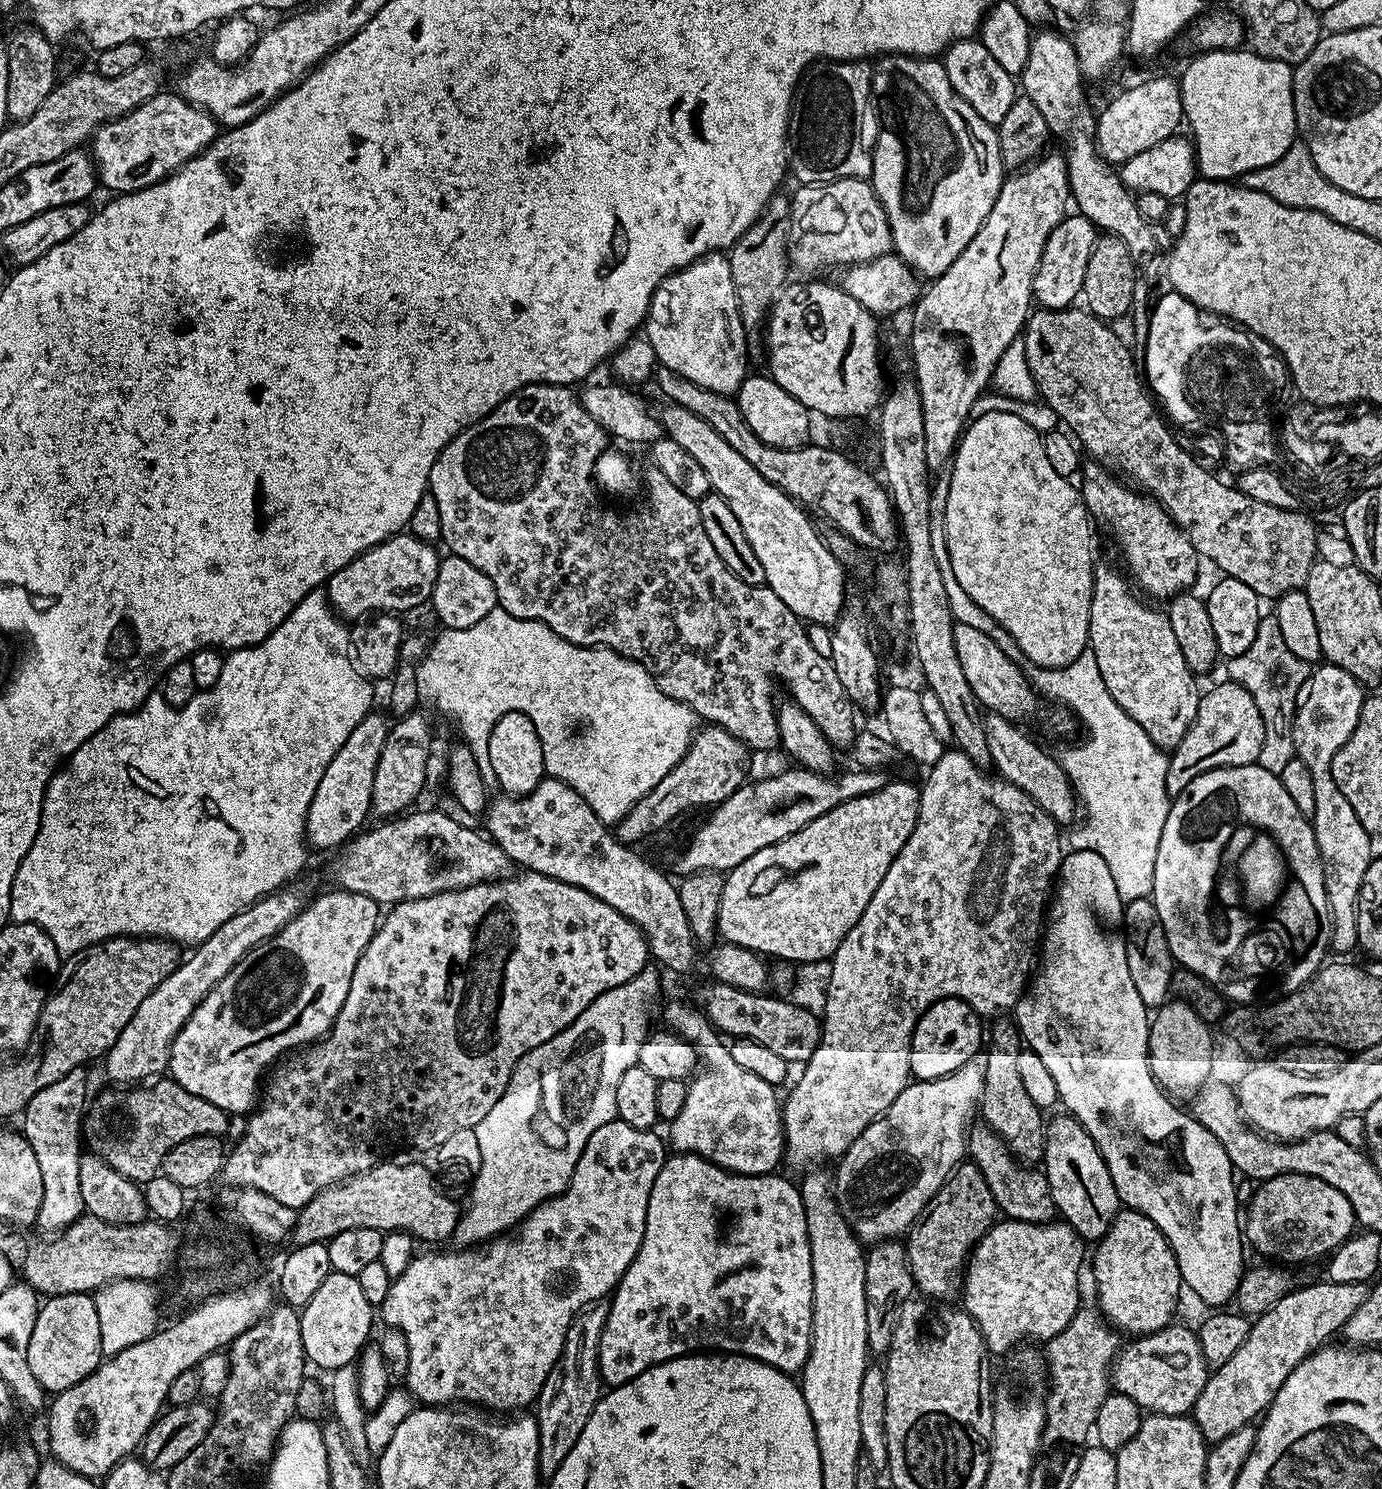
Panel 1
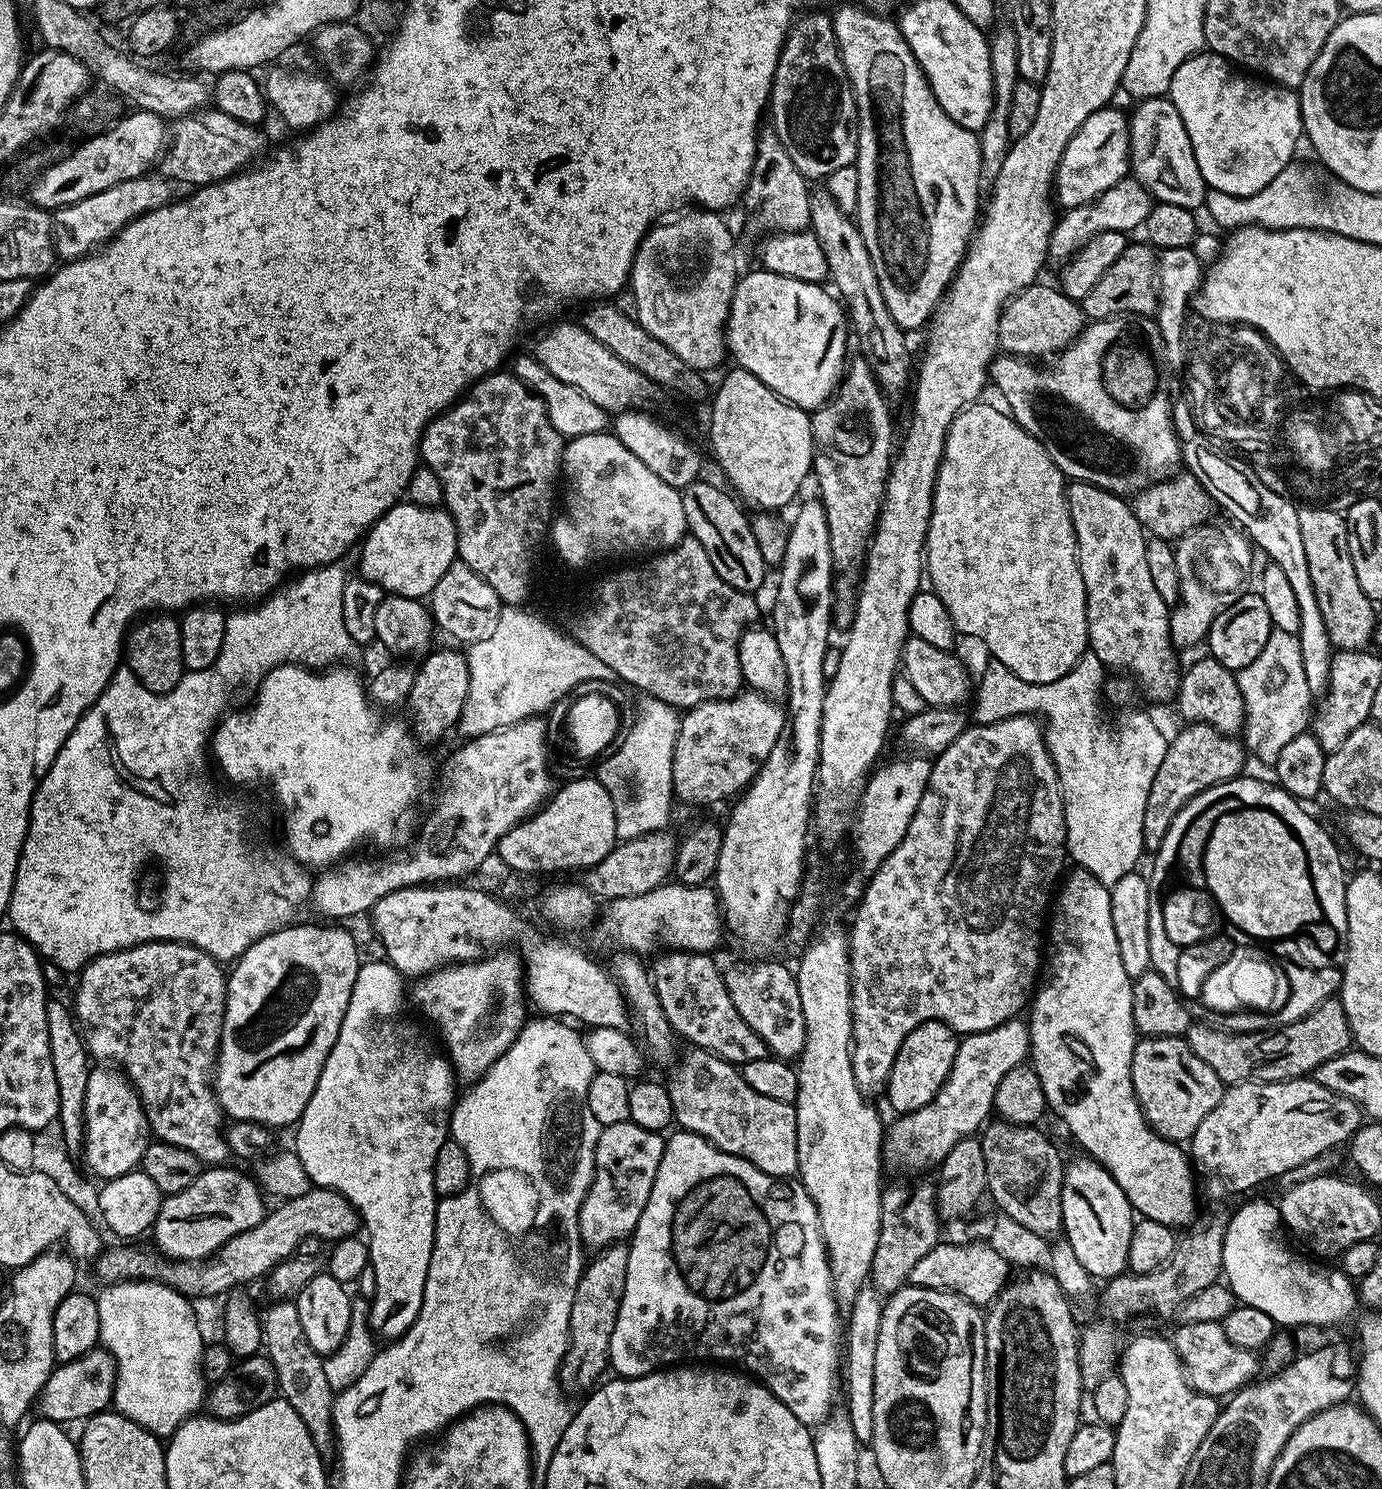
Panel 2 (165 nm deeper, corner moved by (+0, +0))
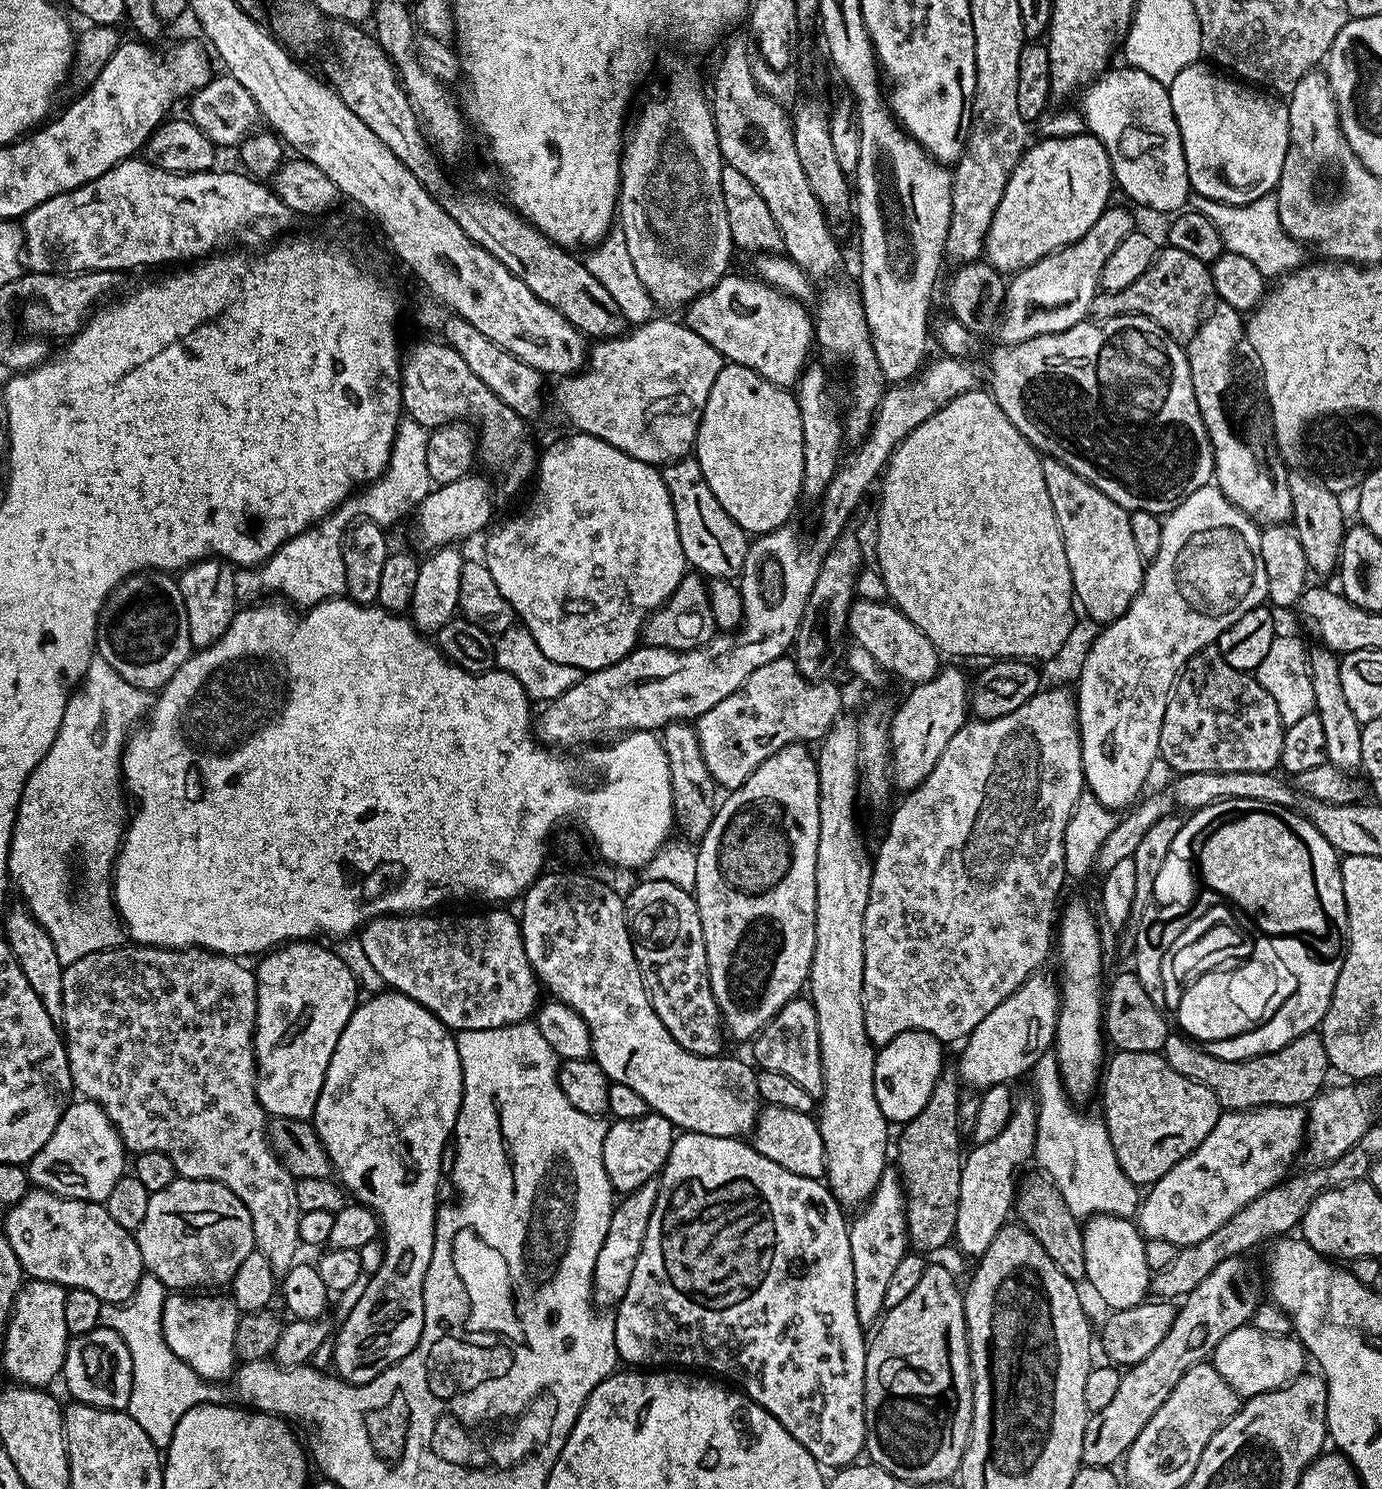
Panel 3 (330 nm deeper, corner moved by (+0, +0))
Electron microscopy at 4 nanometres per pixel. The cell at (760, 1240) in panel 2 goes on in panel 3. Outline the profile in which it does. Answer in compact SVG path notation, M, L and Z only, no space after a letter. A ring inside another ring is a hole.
M681 1131L673 1139L668 1161L658 1179L658 1202L654 1202L654 1214L650 1214L650 1226L646 1226L646 1238L638 1262L634 1262L630 1286L626 1286L626 1294L614 1308L617 1357L628 1363L625 1365L643 1366L648 1370L657 1366L683 1366L688 1370L703 1370L727 1378L739 1386L745 1396L778 1418L786 1431L806 1446L806 1450L825 1469L839 1470L857 1463L865 1451L864 1439L868 1433L864 1405L868 1340L865 1328L858 1322L858 1310L854 1304L854 1262L848 1237L850 1224L847 1219L844 1221L845 1209L836 1201L831 1188L827 1183L790 1174L790 1170L778 1166L778 1162L770 1162L770 1158L758 1154L758 1150L743 1139L686 1131Z

